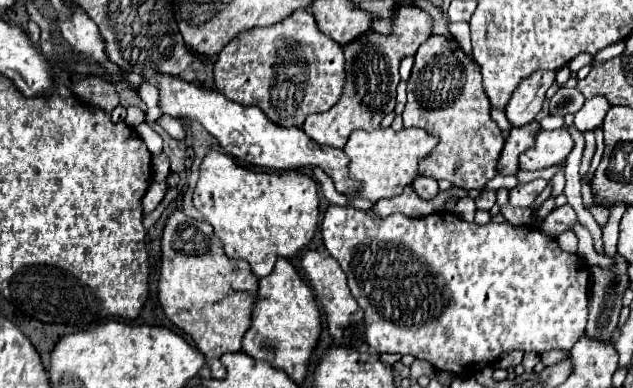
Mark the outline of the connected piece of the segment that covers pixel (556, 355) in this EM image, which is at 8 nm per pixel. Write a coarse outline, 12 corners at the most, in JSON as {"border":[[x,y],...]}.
{"border":[[551,350],[541,354],[545,366],[552,366],[567,357],[565,350]]}

